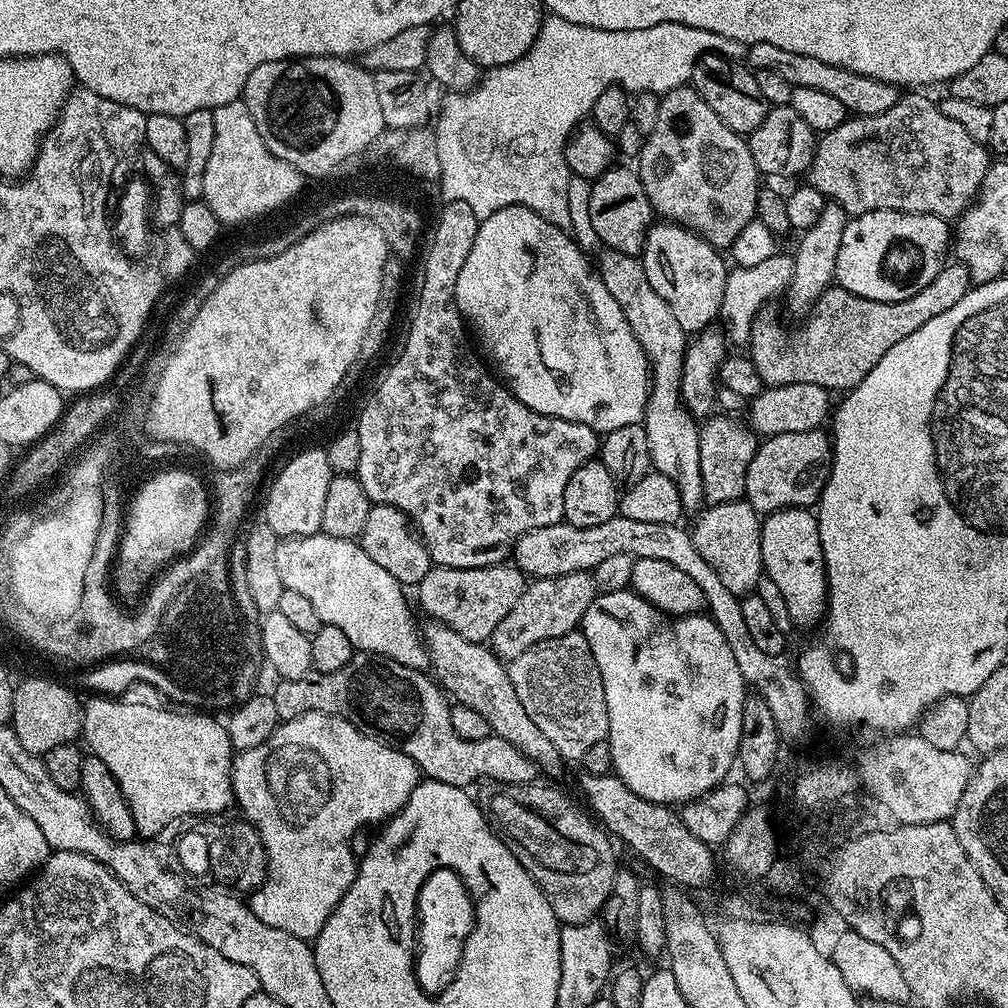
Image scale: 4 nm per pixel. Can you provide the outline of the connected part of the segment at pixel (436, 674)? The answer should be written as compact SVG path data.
M429 619L428 625L423 625L422 637L425 650L428 651L430 672L437 684L455 703L470 706L490 722L493 736L506 738L522 754L535 760L541 769L552 768L561 763L562 757L554 742L530 722L530 714L522 707L518 699L518 690L514 690L514 682L510 682L510 674L505 661L501 660L491 647L470 642L470 638L462 638L462 634L454 634L450 626Z

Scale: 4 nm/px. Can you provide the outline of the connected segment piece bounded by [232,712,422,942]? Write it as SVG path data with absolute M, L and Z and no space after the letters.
M307 712L293 720L285 720L276 727L269 740L262 742L262 746L254 746L250 750L239 753L232 761L232 794L238 808L240 804L241 810L244 811L243 819L256 828L257 834L264 843L265 854L268 856L268 874L254 896L256 897L256 904L254 903L256 916L262 918L266 926L286 930L286 934L294 934L294 938L302 938L309 942L315 941L322 926L326 926L330 914L340 905L346 890L350 890L356 877L358 856L357 853L352 853L352 839L355 838L356 831L366 827L367 824L380 826L391 820L396 813L402 810L402 806L408 801L410 794L421 779L422 773L420 767L414 762L414 758L402 754L402 750L383 744L377 736L366 735L360 728L353 726L349 720L343 720L341 716L331 716L321 712Z

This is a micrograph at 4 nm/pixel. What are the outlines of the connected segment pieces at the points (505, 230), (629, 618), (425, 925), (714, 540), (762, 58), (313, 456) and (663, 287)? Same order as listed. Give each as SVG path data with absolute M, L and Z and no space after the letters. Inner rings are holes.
M502 206L502 210L494 210L494 214L490 214L486 219L480 221L478 234L474 234L474 246L470 246L470 255L466 257L462 270L458 270L456 305L474 336L474 331L476 331L475 339L478 344L478 339L480 339L479 347L482 352L482 347L484 347L485 352L483 355L487 357L490 364L490 359L492 359L491 367L498 373L504 387L518 398L518 402L522 402L538 414L562 418L566 422L582 422L582 426L590 426L597 434L607 434L618 430L618 426L639 424L643 421L650 387L648 356L638 342L638 338L634 338L630 322L626 322L626 314L622 314L622 306L618 306L618 302L614 302L614 298L602 282L599 271L594 267L593 261L591 264L584 257L583 250L571 240L572 238L569 233L546 222L546 218L534 214L534 210L530 210L526 206Z
M600 592L586 606L586 614L580 620L579 631L583 632L590 650L594 654L594 662L598 662L598 674L602 674L602 686L606 690L606 710L608 711L608 745L612 755L612 766L615 775L620 777L634 794L646 798L655 804L683 806L694 798L705 796L711 788L725 783L729 779L728 771L734 768L740 751L740 735L742 734L742 710L746 697L746 685L742 678L742 670L738 670L738 662L734 662L734 653L726 646L726 638L722 630L707 614L694 616L677 616L670 618L667 612L655 608L646 598L637 592Z
M432 864L432 868L424 872L424 880L416 884L416 896L412 896L412 948L408 948L412 984L416 984L424 1000L432 1000L432 1004L436 1004L436 1000L444 1000L444 996L448 996L448 988L460 980L460 972L464 972L464 956L468 956L468 944L472 944L476 928L480 928L480 900L476 900L472 884L464 880L464 872L460 872L460 868L452 868L452 864Z
M741 498L705 507L695 520L696 525L690 528L694 546L698 554L714 568L714 574L722 578L726 590L741 598L755 593L760 577L764 575L760 541L762 520L758 513L748 505L747 500Z
M770 42L747 45L746 64L753 70L774 70L782 74L782 78L786 78L786 82L790 82L793 88L822 90L831 94L833 98L838 98L838 102L842 102L842 106L846 106L852 116L886 114L886 110L897 104L902 95L901 89L895 84L878 82L878 78L866 78L866 74L854 74L854 70L842 70L842 66L830 66L818 58L809 58L807 54L781 50L779 46L770 46Z
M312 446L297 451L299 457L290 468L279 469L268 488L268 497L264 500L263 523L270 526L276 535L283 537L308 536L320 532L322 526L322 509L326 503L326 490L330 486L333 473L326 458L324 448Z
M656 222L648 229L642 253L646 278L650 286L654 286L658 298L670 306L685 334L699 334L719 317L730 271L726 260L724 265L720 256L723 255L713 244L706 243L697 232L680 224Z

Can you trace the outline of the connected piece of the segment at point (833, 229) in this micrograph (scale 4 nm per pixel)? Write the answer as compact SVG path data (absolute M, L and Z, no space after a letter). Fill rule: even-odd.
M835 202L825 203L818 222L805 232L799 233L800 241L796 244L796 257L790 260L792 277L788 280L788 312L792 316L807 317L812 307L820 301L820 295L836 279L836 263L838 262L838 246L842 246L842 230L846 230L849 215L843 206Z

